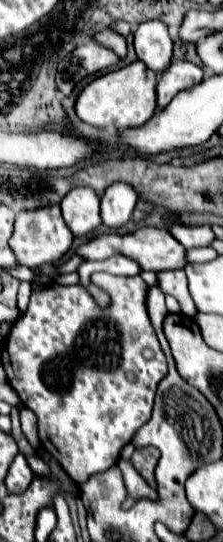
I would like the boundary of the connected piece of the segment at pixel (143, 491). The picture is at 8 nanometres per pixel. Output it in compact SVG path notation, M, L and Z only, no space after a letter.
M120 460L118 462L118 466L120 466L120 470L122 470L122 474L124 474L124 482L126 482L126 488L128 488L128 500L124 502L124 508L128 508L128 506L132 506L138 498L154 498L154 488L150 488L146 482L144 482L144 478L132 468L132 464L128 462L128 460Z

